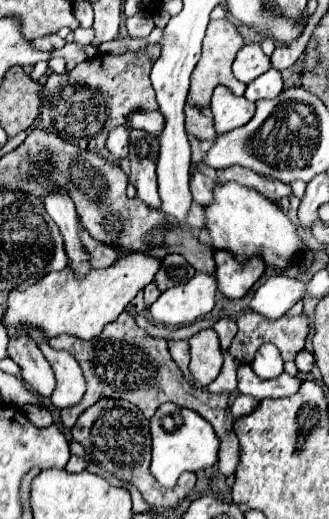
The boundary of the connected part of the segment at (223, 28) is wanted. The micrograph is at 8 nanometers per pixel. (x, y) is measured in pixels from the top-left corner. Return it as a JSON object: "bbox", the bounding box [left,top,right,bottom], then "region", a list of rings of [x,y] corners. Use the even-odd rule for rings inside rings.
{"bbox":[188,20,246,106],"region":[[[212,20],[208,24],[206,36],[204,36],[204,44],[202,44],[202,56],[192,72],[190,78],[190,94],[188,94],[188,102],[196,104],[196,106],[208,106],[210,98],[212,98],[212,90],[218,84],[224,84],[226,88],[230,88],[236,96],[242,96],[246,86],[242,82],[238,82],[232,74],[232,62],[236,58],[236,52],[244,46],[242,36],[238,34],[238,30],[234,28],[234,24],[230,20]]]}

